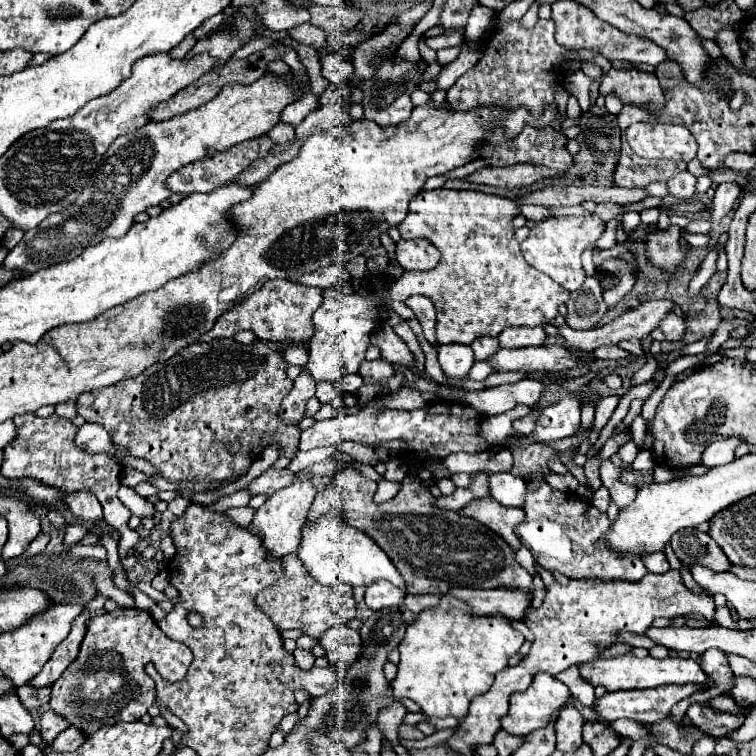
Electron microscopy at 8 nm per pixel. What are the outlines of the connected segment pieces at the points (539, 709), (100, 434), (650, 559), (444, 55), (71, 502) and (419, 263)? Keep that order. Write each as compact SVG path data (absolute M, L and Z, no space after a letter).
M537 673L527 691L511 695L509 713L501 725L513 735L529 735L535 729L547 727L569 697L569 689L559 679L551 673Z
M85 423L83 427L79 427L75 443L79 447L85 447L85 451L89 451L89 453L105 451L105 453L115 455L109 431L105 427L101 427L101 425L97 425L97 423Z
M665 553L645 555L643 563L645 563L645 567L647 567L651 573L667 573L667 571L669 571L669 561L667 561Z
M447 47L447 49L439 49L439 51L437 51L437 63L439 63L439 65L451 63L451 61L453 61L457 55L459 55L459 47Z
M77 491L77 493L71 493L69 499L65 499L65 503L77 519L83 519L89 523L103 519L103 509L101 509L101 503L97 503L95 495L85 495L83 491Z
M401 239L397 241L395 257L407 271L429 271L439 263L437 247L427 239Z

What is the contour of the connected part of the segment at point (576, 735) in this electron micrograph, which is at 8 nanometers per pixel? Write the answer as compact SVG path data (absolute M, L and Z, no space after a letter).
M567 703L567 705L559 711L559 717L557 717L557 721L555 721L557 749L569 751L569 753L575 751L575 749L583 743L583 737L581 737L583 725L585 725L585 719L583 719L581 711L579 711L573 703Z

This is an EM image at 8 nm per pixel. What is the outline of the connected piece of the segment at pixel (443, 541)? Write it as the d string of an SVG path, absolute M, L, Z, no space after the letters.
M341 469L335 483L315 497L307 523L317 523L321 515L327 515L333 509L339 511L349 525L355 525L359 531L369 535L389 555L413 595L443 595L449 587L507 587L533 593L533 577L515 561L515 551L509 543L477 519L437 507L429 487L421 485L421 481L407 475L401 491L381 505L373 501L375 491L377 483L361 475L357 469Z

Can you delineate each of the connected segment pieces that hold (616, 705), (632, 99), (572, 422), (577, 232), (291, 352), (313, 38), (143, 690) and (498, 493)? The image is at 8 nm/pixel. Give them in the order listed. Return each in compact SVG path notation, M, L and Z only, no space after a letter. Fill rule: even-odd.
M707 675L707 687L697 687L693 683L687 683L687 685L665 685L665 687L657 687L657 689L641 689L641 691L615 691L615 693L607 693L603 695L601 699L595 701L595 709L599 713L599 719L603 721L615 721L615 719L621 719L621 717L627 717L627 719L635 719L635 721L641 721L641 723L647 723L647 725L653 725L661 719L665 719L669 715L669 711L685 697L697 693L697 691L707 691L715 685L713 677Z
M611 69L601 75L603 95L615 93L623 103L645 103L645 107L653 107L653 103L661 103L663 91L653 73L643 73L637 69Z
M565 397L557 401L551 407L541 409L539 423L533 431L537 439L545 441L557 441L563 437L571 437L581 429L581 419L579 419L579 401L575 397Z
M597 215L589 217L549 217L529 231L529 237L521 243L521 251L525 261L531 263L531 267L543 271L553 281L557 281L567 291L577 291L583 281L587 279L585 269L581 265L581 253L585 249L595 247L597 239L603 235L605 223Z
M291 345L285 348L282 352L284 359L290 363L297 365L299 367L305 367L308 361L308 352L304 347L299 347L297 345Z
M303 23L303 25L295 27L295 29L291 29L289 33L291 33L293 39L297 39L297 41L301 41L305 45L313 45L315 49L321 49L325 45L325 37L327 37L327 33L323 29L315 27L311 23Z
M117 607L115 611L95 615L87 621L87 633L81 641L77 659L51 685L49 707L69 725L77 727L87 739L101 727L119 721L137 721L155 701L155 683L145 673L145 663L154 664L170 682L187 675L193 653L183 643L171 641L149 611L137 607Z
M493 473L493 479L489 479L491 497L505 507L523 507L527 497L527 483L523 479L517 479L513 475L505 473Z

